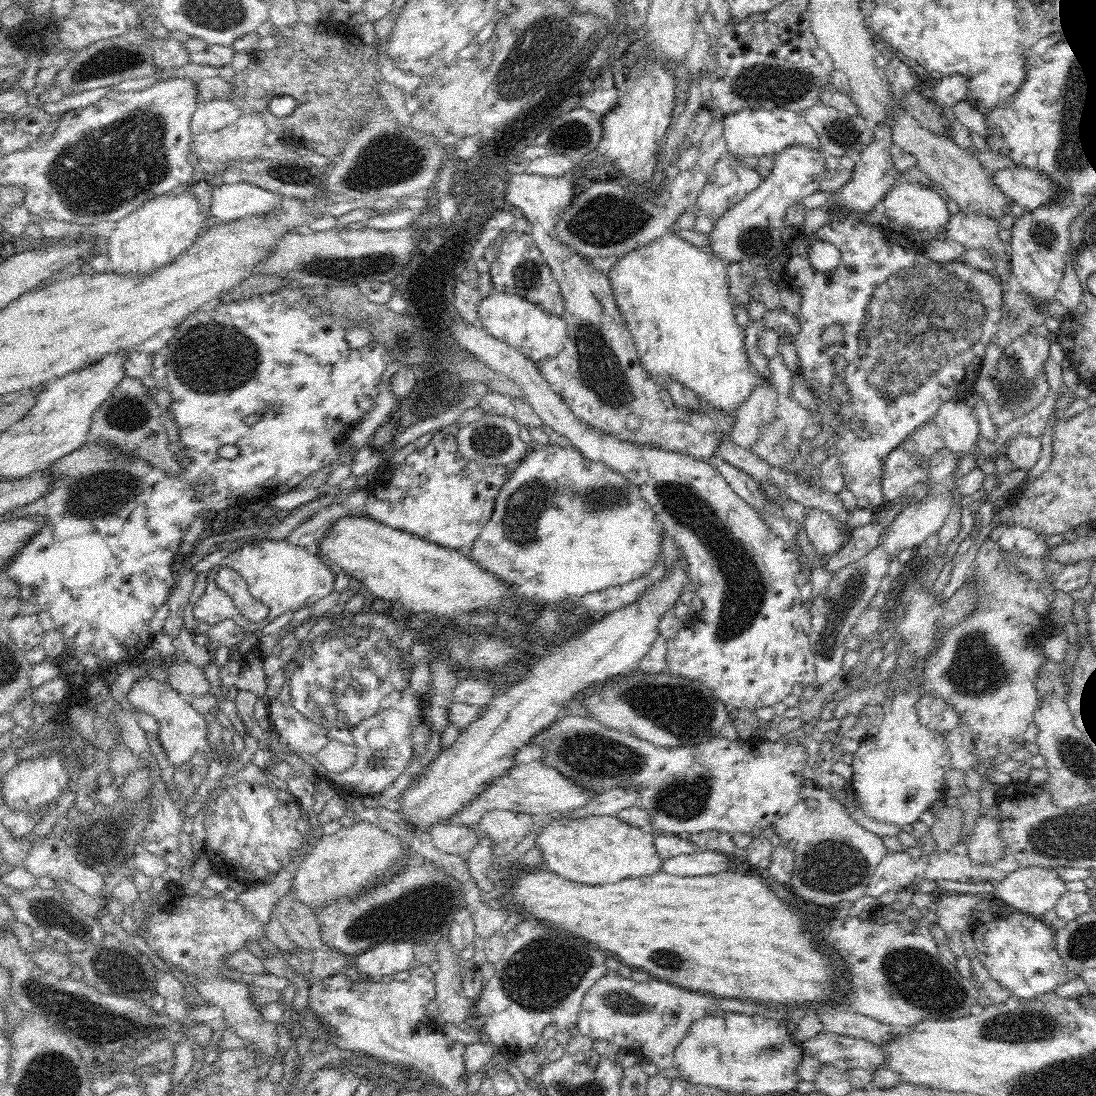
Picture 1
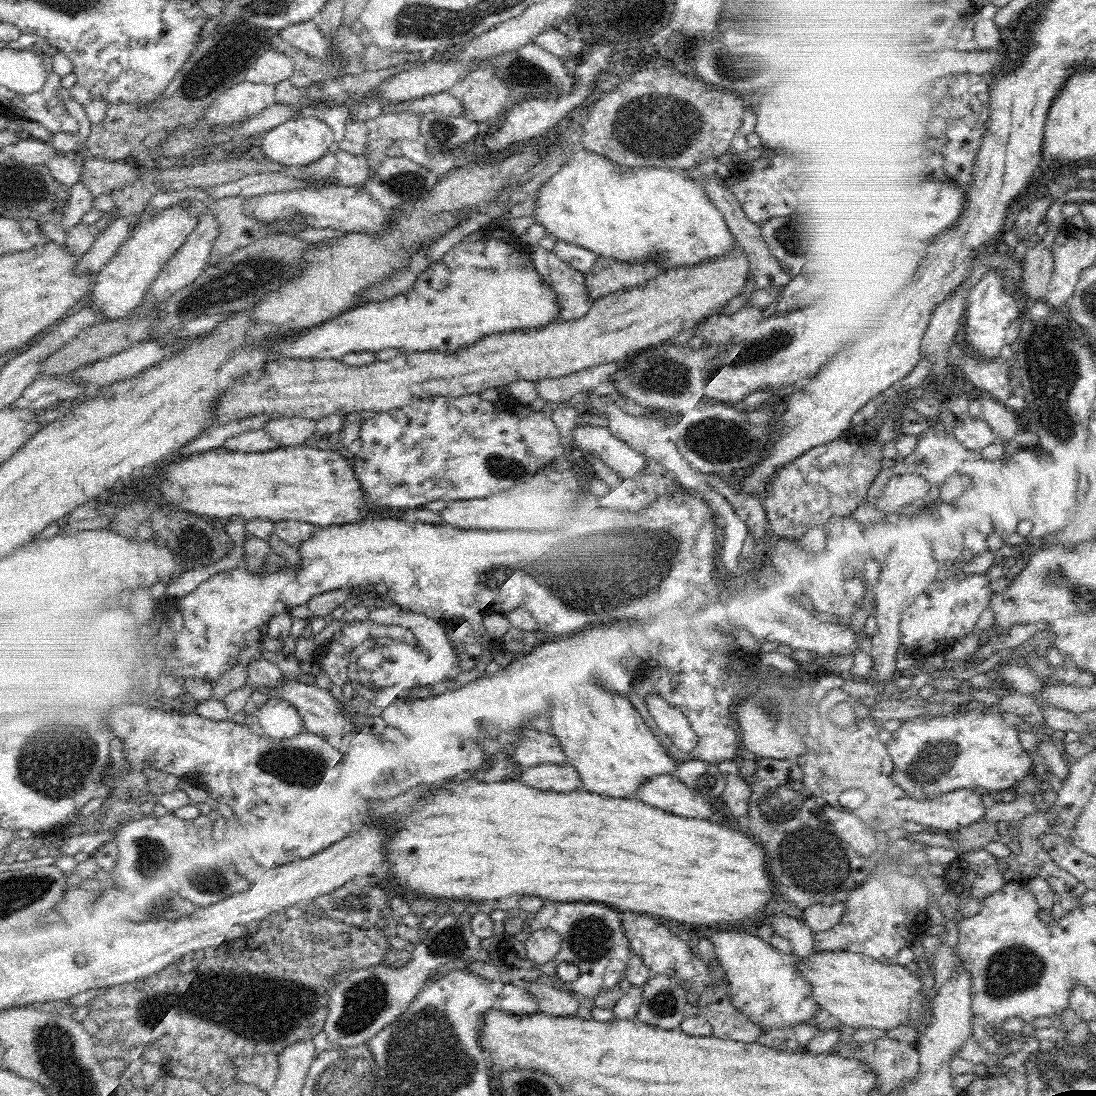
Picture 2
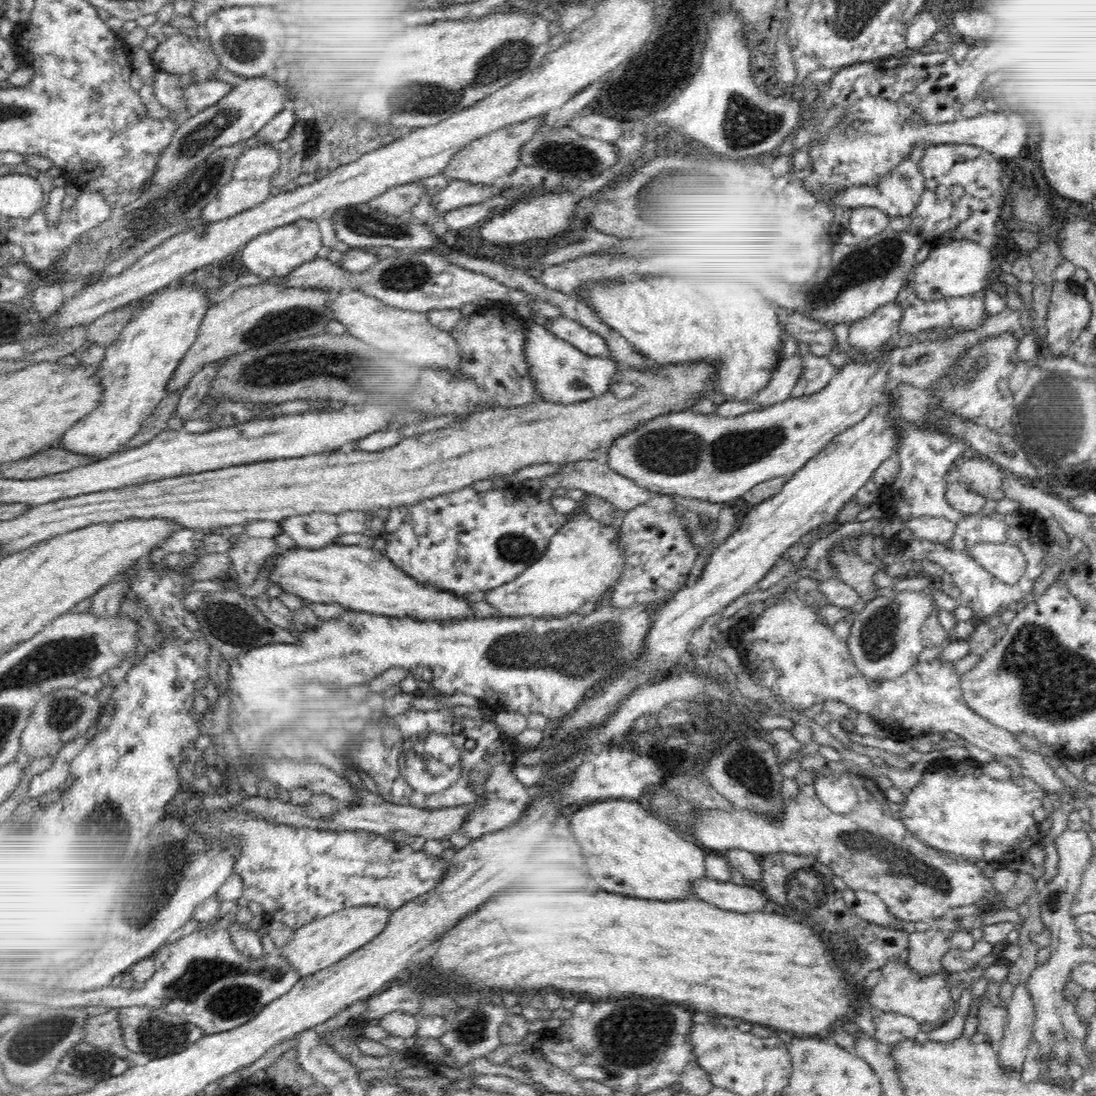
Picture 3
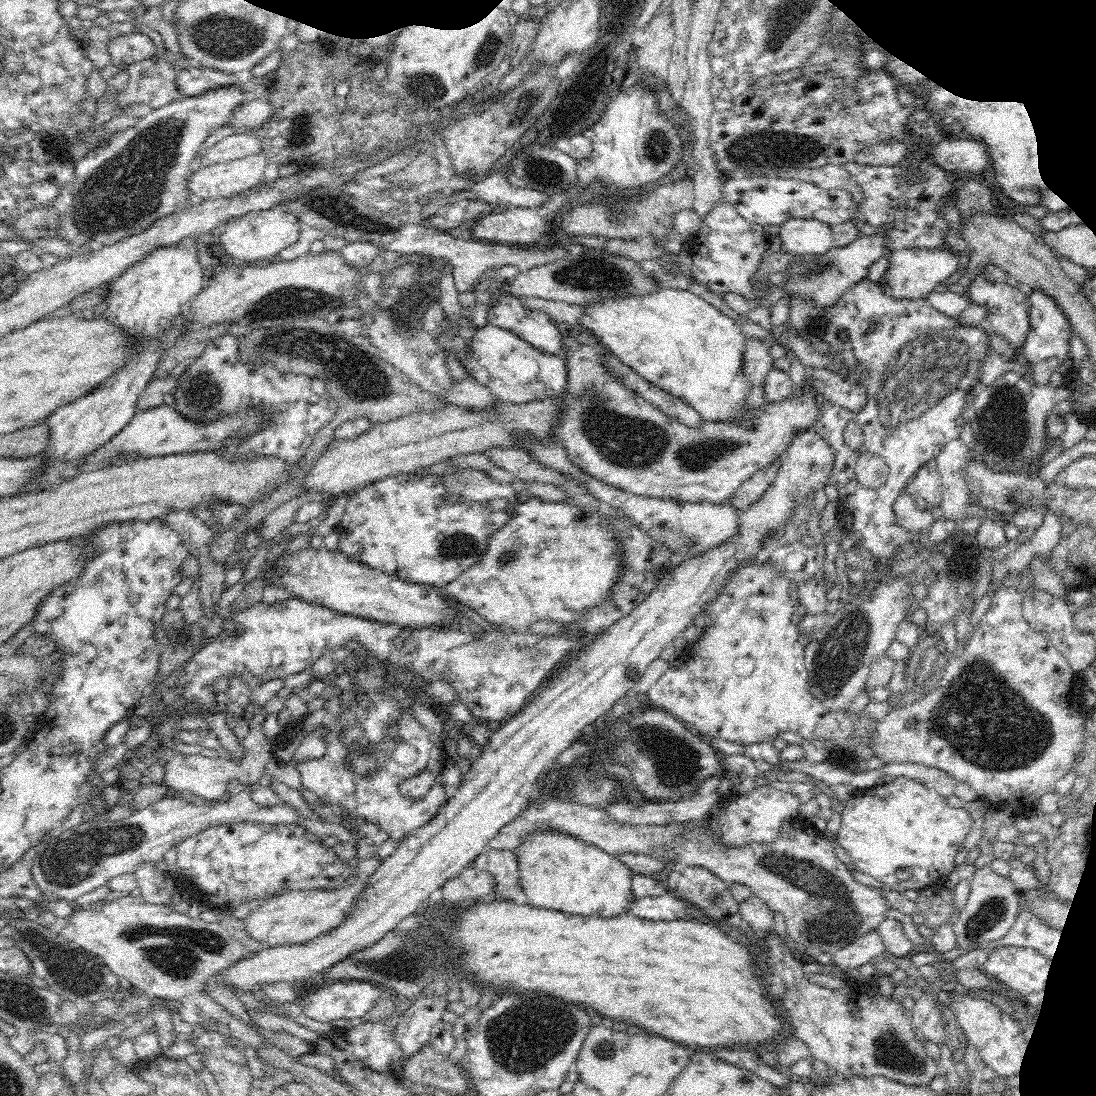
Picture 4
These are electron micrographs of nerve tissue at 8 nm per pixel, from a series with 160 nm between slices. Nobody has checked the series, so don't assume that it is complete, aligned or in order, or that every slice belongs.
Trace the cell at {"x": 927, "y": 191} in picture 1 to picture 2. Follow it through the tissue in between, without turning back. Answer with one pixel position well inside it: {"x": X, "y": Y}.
{"x": 925, "y": 212}

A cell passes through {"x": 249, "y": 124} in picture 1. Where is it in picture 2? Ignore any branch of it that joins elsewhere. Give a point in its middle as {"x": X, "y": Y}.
{"x": 247, "y": 99}

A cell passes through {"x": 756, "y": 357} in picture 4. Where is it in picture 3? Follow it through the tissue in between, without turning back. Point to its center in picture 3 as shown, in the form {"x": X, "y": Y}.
{"x": 788, "y": 371}

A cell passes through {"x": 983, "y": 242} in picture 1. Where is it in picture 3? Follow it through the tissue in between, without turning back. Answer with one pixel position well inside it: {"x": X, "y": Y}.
{"x": 1068, "y": 316}

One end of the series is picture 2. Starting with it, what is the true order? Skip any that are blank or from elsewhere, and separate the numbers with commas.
2, 3, 4, 1

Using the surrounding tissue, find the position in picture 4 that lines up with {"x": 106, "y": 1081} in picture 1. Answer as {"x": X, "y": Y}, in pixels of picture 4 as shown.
{"x": 44, "y": 1072}

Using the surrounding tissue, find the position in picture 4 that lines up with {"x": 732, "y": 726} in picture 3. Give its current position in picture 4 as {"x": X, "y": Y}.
{"x": 683, "y": 746}

